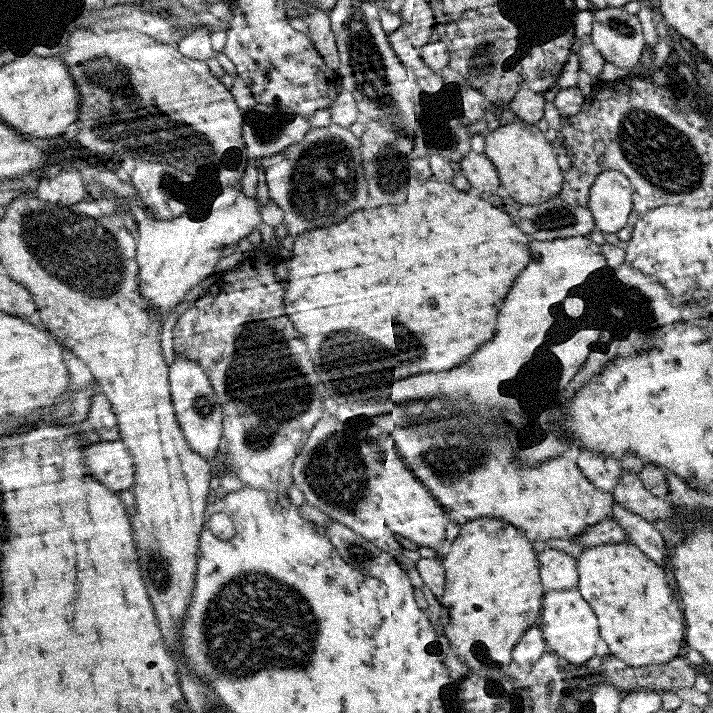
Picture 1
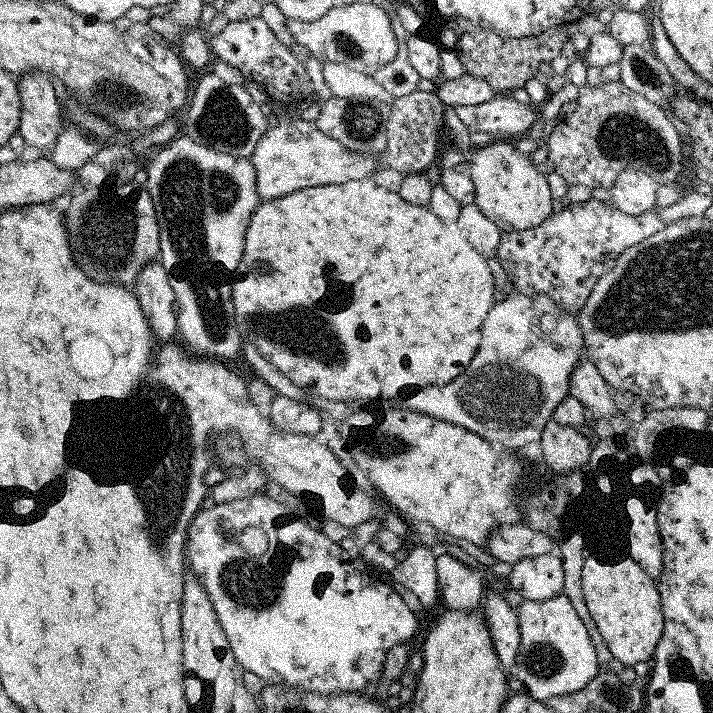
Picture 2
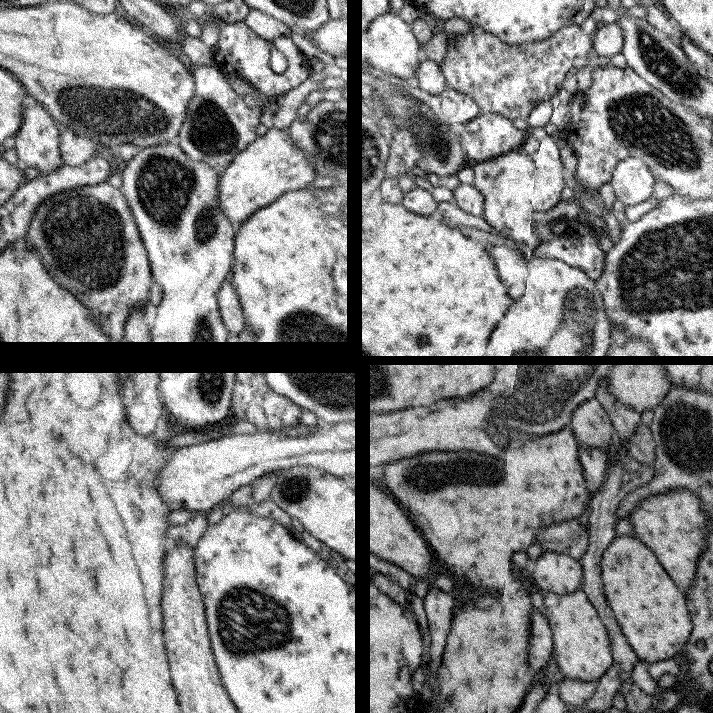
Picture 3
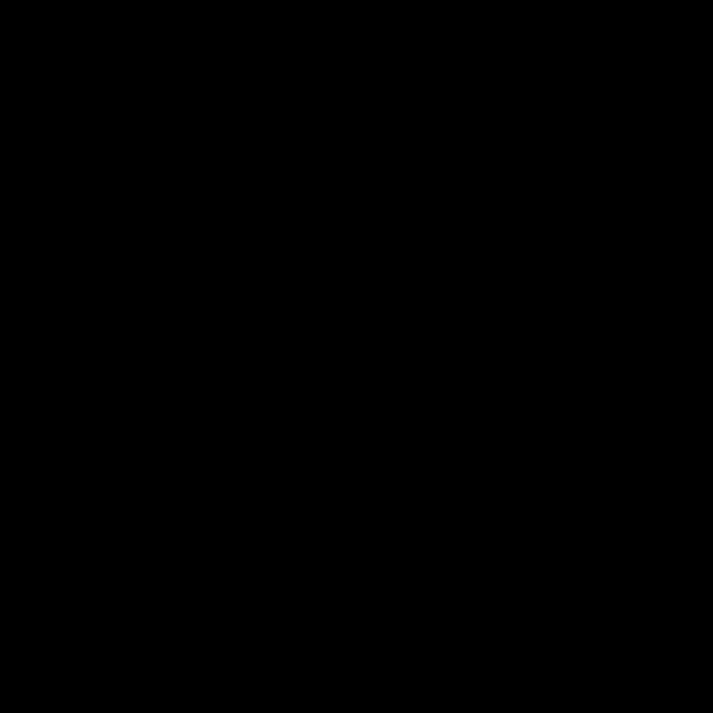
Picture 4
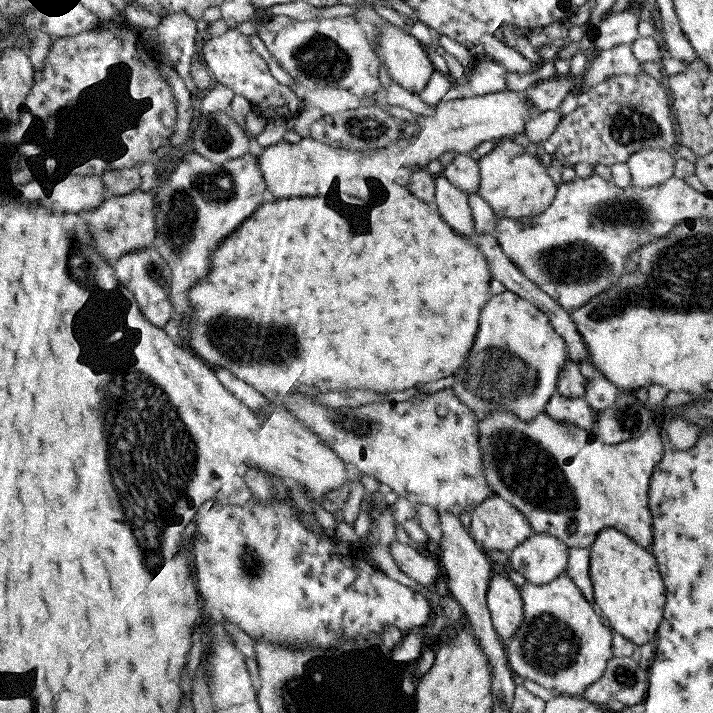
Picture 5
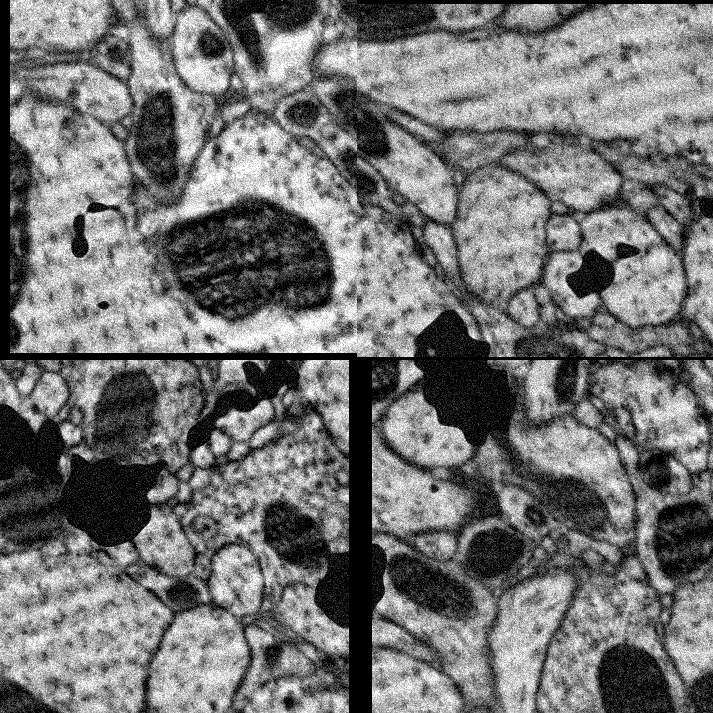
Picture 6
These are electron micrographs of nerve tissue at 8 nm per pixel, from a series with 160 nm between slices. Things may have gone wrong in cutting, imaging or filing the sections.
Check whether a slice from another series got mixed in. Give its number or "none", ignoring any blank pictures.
none

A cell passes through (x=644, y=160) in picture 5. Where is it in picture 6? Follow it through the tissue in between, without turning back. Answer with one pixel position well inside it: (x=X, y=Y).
(x=236, y=583)

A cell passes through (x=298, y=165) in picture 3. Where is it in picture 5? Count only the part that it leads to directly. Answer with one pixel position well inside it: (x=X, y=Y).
(x=309, y=168)

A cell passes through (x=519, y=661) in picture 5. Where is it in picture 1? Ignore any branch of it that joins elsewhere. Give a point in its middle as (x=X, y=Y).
(x=568, y=624)

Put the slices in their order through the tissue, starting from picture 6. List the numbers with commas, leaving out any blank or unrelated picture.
6, 1, 3, 2, 5

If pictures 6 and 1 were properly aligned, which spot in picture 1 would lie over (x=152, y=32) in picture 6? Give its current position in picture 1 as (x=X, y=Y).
(x=143, y=408)

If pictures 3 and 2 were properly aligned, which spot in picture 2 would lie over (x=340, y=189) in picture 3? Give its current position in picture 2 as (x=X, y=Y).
(x=353, y=187)

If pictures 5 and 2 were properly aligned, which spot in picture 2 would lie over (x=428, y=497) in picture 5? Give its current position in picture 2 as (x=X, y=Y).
(x=419, y=511)

